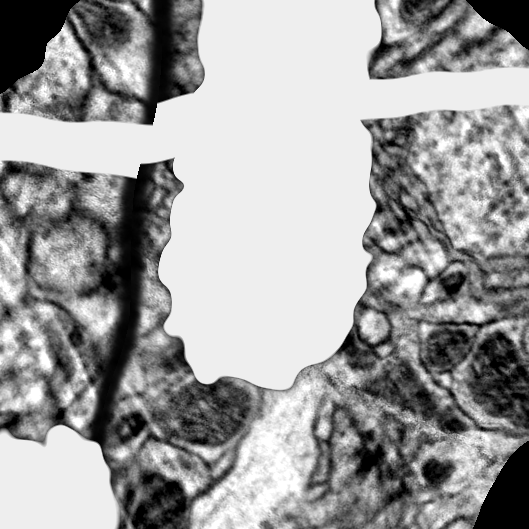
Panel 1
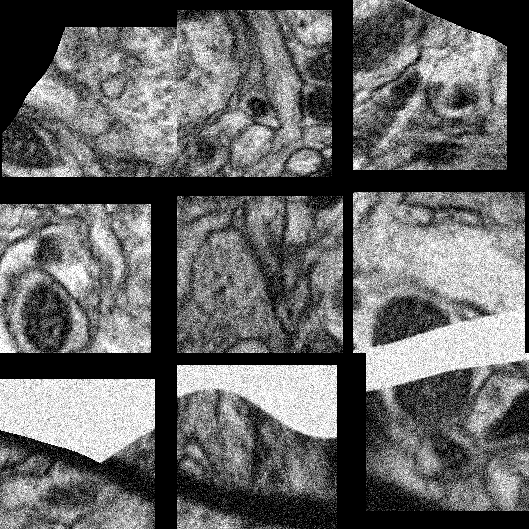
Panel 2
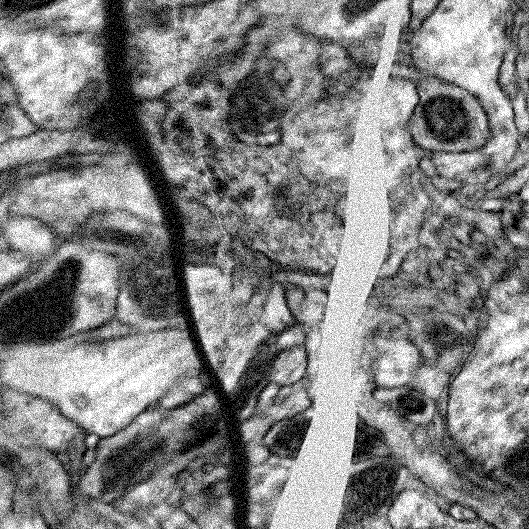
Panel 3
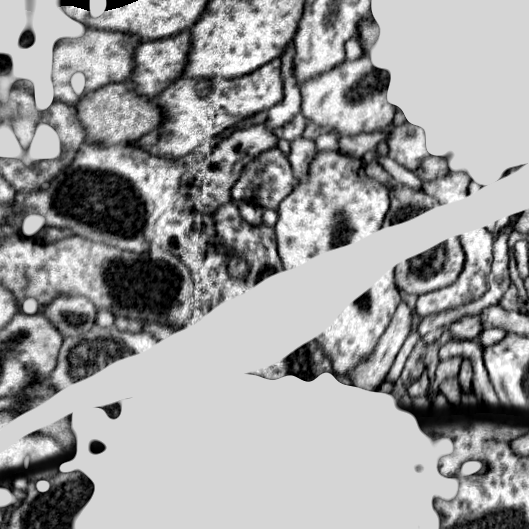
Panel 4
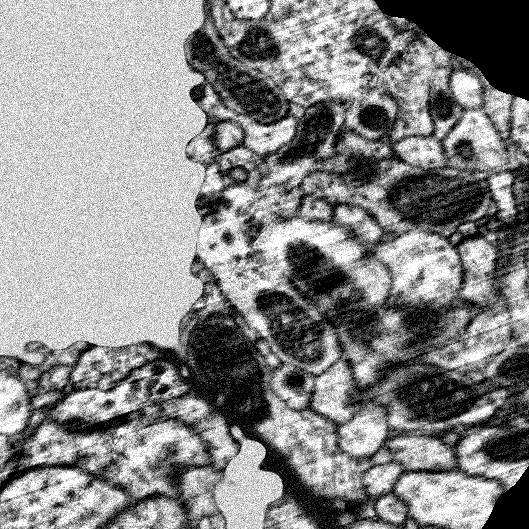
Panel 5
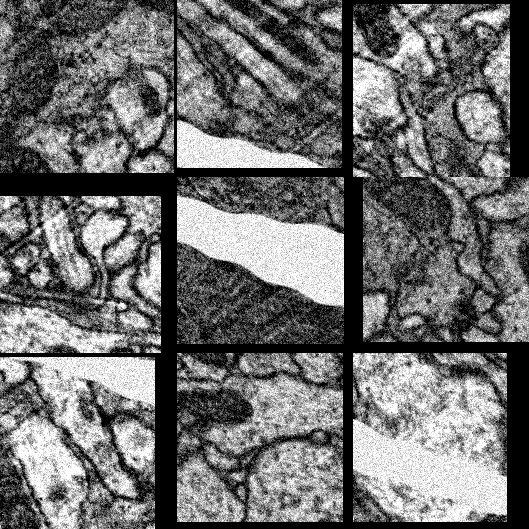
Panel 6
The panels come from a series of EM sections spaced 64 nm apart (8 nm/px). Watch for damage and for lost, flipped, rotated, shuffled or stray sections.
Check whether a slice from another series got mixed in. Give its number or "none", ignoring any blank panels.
6

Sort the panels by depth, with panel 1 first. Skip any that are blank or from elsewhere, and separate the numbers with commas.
1, 2, 3, 4, 5

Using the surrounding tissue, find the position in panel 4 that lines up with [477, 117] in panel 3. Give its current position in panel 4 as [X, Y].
[456, 255]

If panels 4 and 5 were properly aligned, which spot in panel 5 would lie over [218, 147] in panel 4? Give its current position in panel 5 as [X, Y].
[130, 408]

